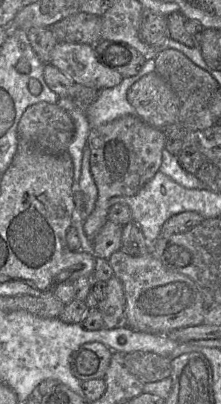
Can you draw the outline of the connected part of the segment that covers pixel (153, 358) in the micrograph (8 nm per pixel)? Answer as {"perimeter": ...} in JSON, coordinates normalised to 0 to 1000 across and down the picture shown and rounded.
{"perimeter":[[[606,869],[561,879],[561,899],[584,921],[647,948],[760,936],[774,926],[774,894],[760,881],[661,869]]]}

